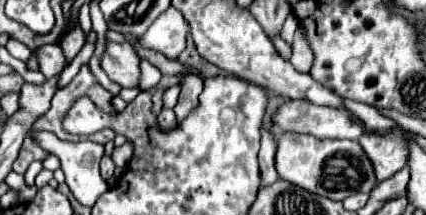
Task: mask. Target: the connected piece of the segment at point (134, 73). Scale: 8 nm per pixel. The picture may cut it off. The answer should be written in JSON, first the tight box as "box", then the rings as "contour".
{"box":[102,43,140,87],"contour":[[[108,43],[102,69],[120,87],[140,87],[140,57],[130,43]]]}

